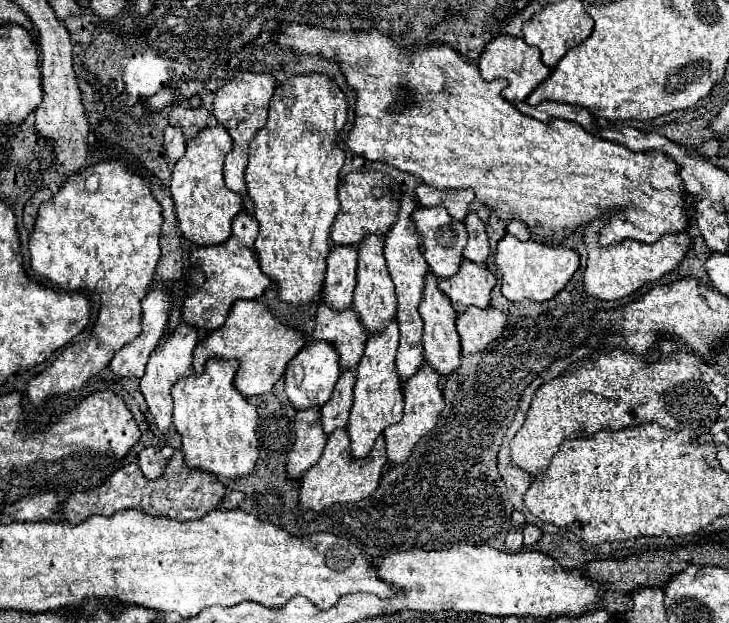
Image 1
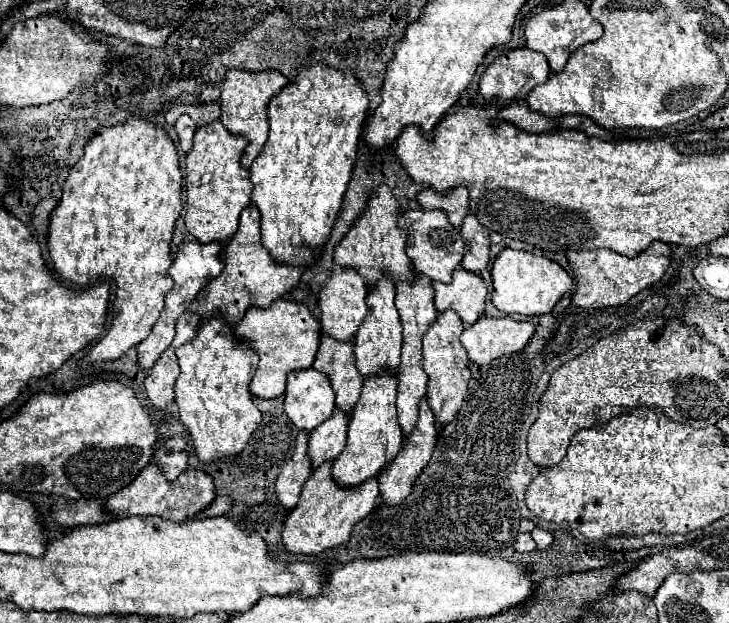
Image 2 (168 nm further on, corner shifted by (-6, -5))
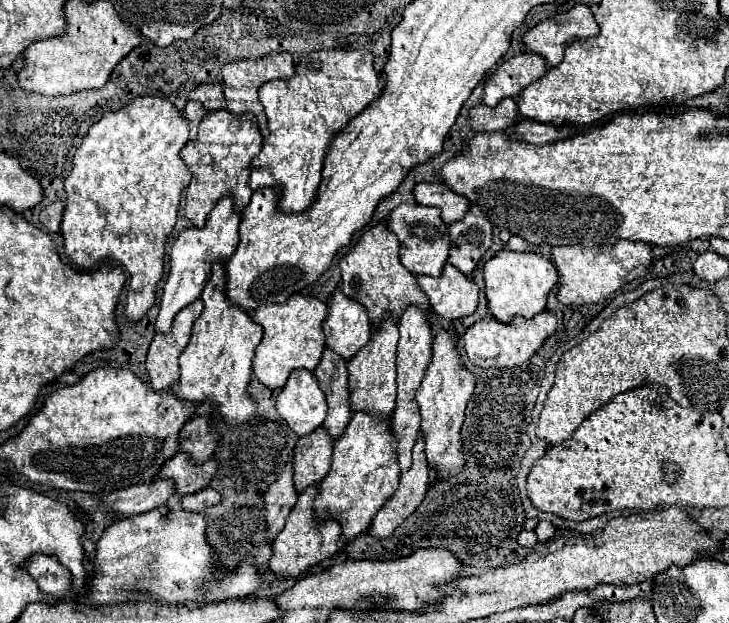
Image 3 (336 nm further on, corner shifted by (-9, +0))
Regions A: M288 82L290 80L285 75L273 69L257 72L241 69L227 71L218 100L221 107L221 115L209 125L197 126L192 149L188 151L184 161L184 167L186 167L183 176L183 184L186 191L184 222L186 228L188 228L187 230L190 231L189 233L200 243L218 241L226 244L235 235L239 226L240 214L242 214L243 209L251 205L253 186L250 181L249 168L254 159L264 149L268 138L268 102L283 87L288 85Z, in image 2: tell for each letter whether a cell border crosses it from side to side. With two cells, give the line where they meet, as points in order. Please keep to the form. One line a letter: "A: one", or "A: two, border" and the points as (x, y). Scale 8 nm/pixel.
A: two, border (219, 117), (232, 133), (241, 134), (248, 141), (240, 159), (248, 168)

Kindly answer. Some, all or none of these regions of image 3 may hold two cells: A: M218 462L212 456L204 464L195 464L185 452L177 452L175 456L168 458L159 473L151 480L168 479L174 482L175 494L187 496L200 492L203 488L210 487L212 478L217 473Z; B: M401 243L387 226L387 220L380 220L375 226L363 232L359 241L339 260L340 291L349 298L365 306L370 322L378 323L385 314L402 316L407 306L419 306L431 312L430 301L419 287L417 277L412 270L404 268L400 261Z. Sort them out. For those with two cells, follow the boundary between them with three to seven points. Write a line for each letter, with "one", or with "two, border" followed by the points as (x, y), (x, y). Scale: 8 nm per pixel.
A: one
B: one

